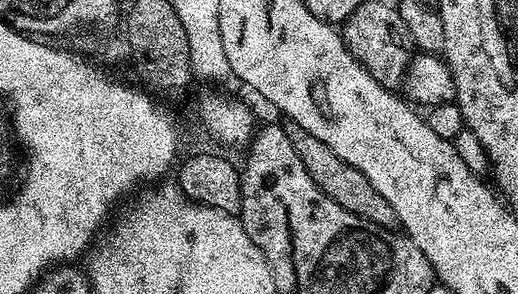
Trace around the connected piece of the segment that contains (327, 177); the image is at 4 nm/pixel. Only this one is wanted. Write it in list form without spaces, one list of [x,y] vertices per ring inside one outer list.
[[[288,122],[284,124],[284,129],[290,142],[294,142],[294,150],[298,150],[298,158],[302,158],[302,166],[306,166],[306,174],[314,178],[314,186],[318,186],[322,194],[334,198],[334,202],[338,202],[342,210],[350,210],[350,214],[369,220],[379,228],[400,228],[400,219],[398,214],[394,214],[394,206],[390,206],[390,202],[386,202],[386,198],[378,194],[378,189],[370,183],[370,178],[366,178],[366,174],[362,174],[362,170],[350,166],[350,162],[342,162],[342,158],[338,158],[338,154],[334,154],[334,150],[330,150],[326,142],[314,138],[314,134],[306,134],[302,126]]]

